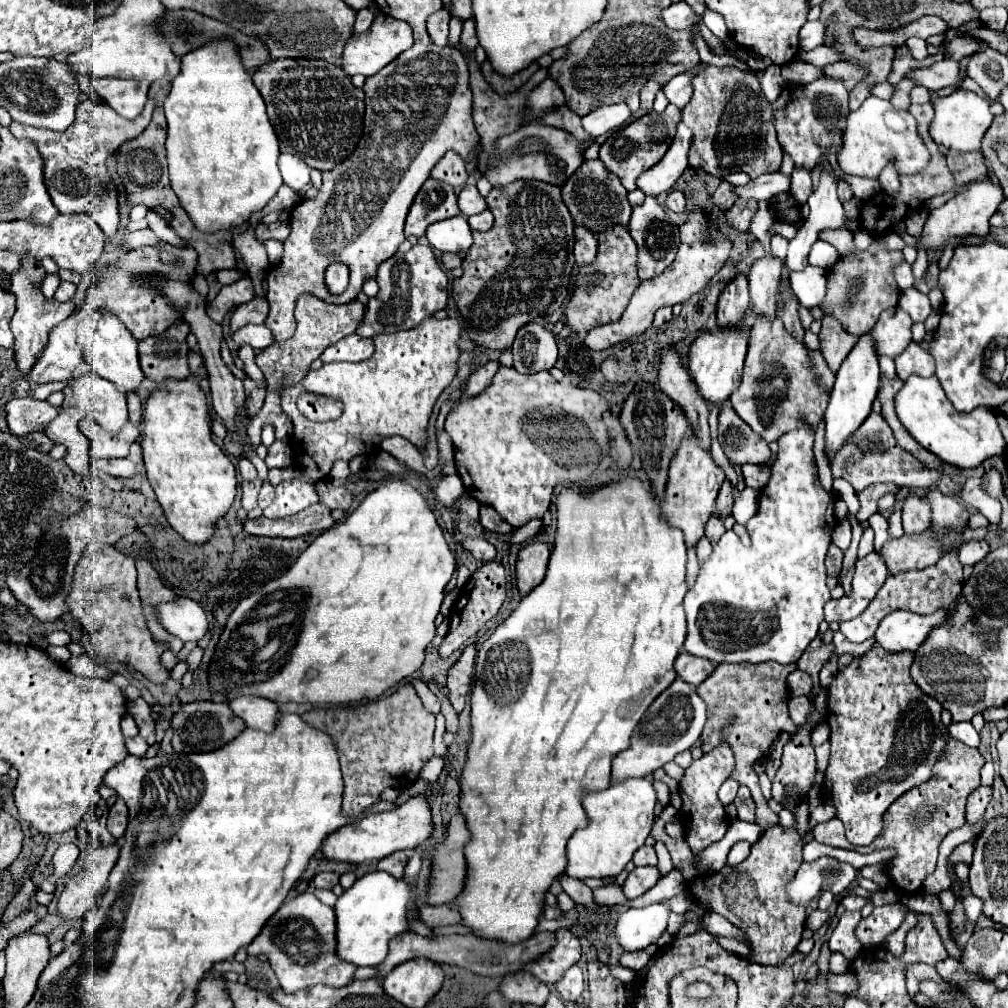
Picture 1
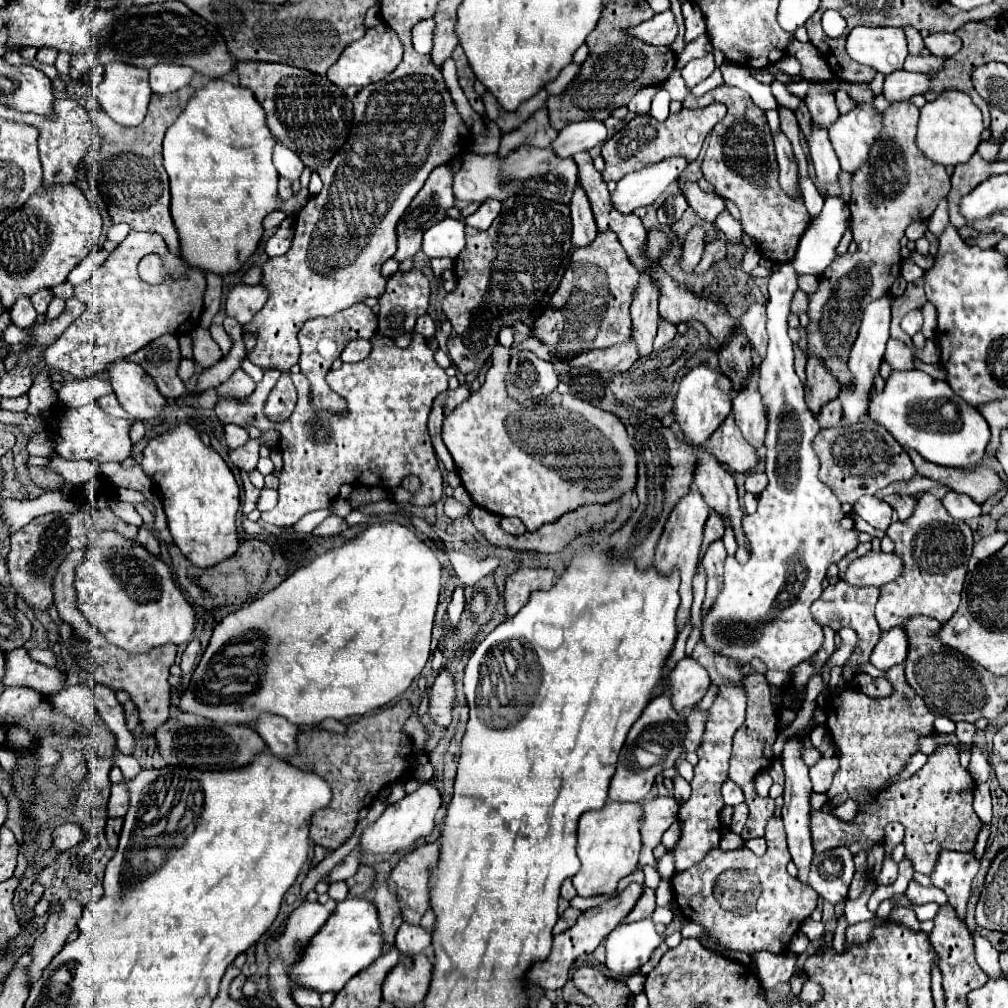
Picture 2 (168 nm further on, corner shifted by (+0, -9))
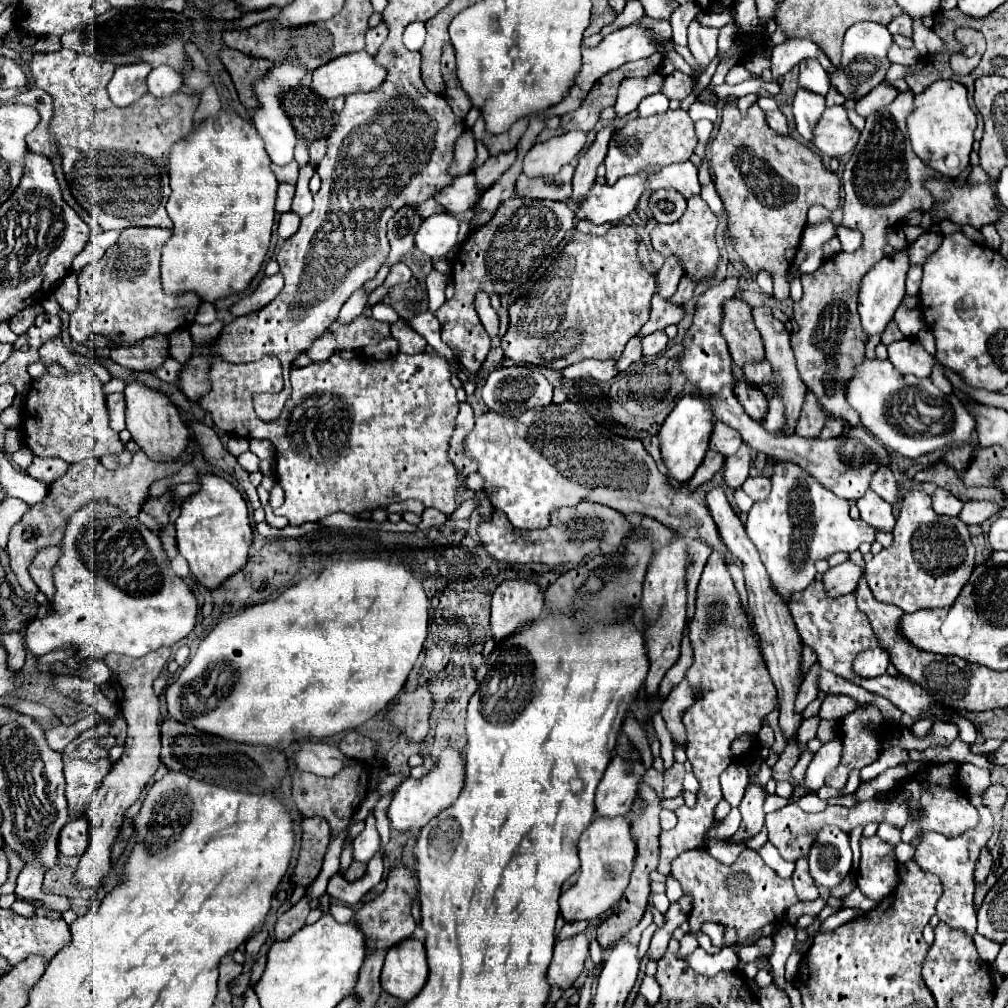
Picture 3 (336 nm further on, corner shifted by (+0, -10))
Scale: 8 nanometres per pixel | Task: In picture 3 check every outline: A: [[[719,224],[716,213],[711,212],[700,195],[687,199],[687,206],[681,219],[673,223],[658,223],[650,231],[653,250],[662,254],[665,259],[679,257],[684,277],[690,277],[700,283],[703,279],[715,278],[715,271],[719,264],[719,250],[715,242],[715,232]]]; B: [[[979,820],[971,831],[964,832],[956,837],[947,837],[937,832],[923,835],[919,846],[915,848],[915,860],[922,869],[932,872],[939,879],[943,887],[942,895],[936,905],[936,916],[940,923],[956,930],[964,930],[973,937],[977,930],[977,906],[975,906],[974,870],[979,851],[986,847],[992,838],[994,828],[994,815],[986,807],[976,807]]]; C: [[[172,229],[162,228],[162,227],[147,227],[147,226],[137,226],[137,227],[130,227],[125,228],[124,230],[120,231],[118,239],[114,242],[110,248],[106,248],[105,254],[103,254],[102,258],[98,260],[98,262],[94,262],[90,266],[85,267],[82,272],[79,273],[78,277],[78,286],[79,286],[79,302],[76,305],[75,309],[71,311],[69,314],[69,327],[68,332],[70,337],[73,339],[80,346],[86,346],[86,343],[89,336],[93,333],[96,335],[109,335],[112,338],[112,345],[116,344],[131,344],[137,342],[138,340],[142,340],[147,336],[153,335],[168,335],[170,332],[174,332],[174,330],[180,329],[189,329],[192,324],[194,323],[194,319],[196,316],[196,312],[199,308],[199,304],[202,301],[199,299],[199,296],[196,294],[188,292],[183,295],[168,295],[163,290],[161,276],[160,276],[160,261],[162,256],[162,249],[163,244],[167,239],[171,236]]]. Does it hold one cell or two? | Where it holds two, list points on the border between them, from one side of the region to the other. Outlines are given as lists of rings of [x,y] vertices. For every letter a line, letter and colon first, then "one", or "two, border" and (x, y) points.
A: one
B: one
C: one

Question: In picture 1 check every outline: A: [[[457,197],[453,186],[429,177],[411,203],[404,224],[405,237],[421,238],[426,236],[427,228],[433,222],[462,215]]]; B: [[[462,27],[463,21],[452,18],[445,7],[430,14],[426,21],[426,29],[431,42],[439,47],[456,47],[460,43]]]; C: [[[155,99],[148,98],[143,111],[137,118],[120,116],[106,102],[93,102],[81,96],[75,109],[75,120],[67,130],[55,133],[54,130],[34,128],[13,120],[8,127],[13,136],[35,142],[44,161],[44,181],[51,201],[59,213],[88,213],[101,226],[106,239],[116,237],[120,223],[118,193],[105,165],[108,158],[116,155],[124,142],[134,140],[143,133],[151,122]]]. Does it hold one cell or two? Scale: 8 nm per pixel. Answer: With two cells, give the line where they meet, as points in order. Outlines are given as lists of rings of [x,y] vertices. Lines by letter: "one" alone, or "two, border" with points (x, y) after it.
A: one
B: two, border (451, 16), (448, 27), (448, 46)
C: one

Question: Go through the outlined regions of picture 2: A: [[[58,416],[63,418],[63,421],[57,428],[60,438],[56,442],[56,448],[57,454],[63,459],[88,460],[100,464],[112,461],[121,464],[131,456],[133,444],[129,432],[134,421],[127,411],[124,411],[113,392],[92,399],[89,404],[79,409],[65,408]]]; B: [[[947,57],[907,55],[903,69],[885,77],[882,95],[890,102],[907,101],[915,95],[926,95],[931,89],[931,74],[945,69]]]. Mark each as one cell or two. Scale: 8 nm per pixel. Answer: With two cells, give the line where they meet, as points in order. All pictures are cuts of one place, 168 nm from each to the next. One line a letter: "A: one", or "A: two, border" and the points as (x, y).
A: two, border (98, 399), (97, 403), (110, 416), (130, 419)
B: two, border (902, 69), (916, 71), (930, 74)

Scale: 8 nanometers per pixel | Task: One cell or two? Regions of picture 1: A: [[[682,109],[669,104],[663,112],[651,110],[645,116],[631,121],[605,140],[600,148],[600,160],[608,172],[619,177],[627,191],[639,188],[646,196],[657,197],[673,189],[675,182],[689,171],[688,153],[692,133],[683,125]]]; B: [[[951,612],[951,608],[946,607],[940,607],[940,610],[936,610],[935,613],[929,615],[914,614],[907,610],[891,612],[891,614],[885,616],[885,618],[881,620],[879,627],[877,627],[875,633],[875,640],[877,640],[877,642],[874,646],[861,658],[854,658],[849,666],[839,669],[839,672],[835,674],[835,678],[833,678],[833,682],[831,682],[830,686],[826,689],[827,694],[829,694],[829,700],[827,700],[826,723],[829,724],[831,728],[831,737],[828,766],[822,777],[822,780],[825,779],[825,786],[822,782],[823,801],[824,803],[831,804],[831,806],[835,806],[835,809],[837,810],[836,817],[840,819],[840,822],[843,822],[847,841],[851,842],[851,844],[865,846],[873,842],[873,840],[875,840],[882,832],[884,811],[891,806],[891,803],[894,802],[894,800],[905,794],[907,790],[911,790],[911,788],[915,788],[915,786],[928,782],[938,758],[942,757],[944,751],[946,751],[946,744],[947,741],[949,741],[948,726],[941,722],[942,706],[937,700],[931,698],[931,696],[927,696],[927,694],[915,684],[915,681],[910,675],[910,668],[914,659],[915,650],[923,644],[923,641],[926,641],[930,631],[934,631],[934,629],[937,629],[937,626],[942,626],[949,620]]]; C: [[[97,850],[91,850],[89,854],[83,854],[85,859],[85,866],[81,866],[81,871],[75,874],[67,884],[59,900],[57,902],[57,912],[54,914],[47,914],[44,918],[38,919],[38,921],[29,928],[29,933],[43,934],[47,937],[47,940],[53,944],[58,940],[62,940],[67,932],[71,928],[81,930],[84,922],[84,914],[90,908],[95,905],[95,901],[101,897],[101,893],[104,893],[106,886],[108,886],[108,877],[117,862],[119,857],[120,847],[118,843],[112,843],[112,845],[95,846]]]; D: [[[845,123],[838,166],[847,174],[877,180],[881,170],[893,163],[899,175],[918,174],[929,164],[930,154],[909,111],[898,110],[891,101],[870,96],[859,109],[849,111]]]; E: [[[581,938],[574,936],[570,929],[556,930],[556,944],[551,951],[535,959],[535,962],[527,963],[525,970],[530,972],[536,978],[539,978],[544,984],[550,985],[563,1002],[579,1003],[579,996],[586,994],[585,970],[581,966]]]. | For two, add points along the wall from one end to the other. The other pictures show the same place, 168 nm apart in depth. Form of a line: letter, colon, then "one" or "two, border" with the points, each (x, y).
A: two, border (682, 121), (675, 128), (670, 144), (658, 161), (636, 178), (636, 186)
B: two, border (875, 643), (878, 643), (888, 652), (906, 649), (913, 653)
C: two, border (54, 914), (62, 919), (83, 918)
D: one
E: two, border (579, 964), (572, 964), (559, 980), (551, 986)

